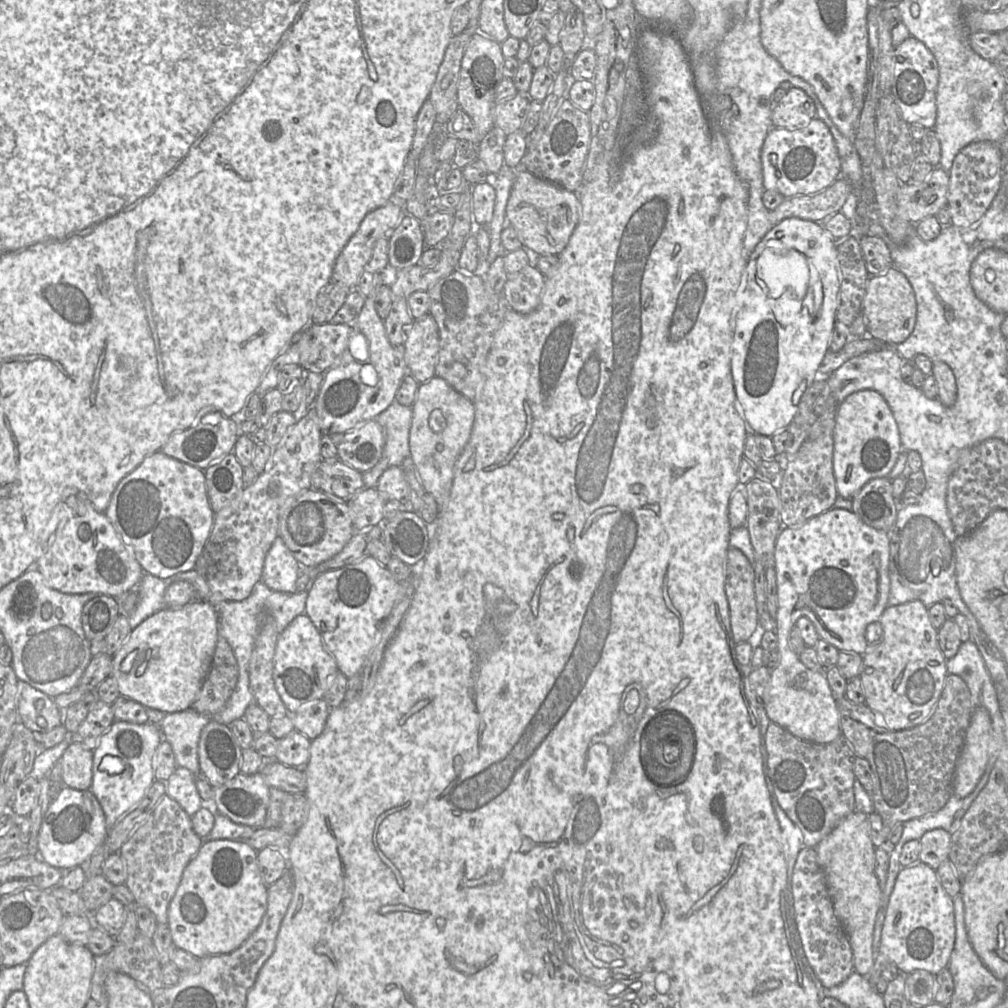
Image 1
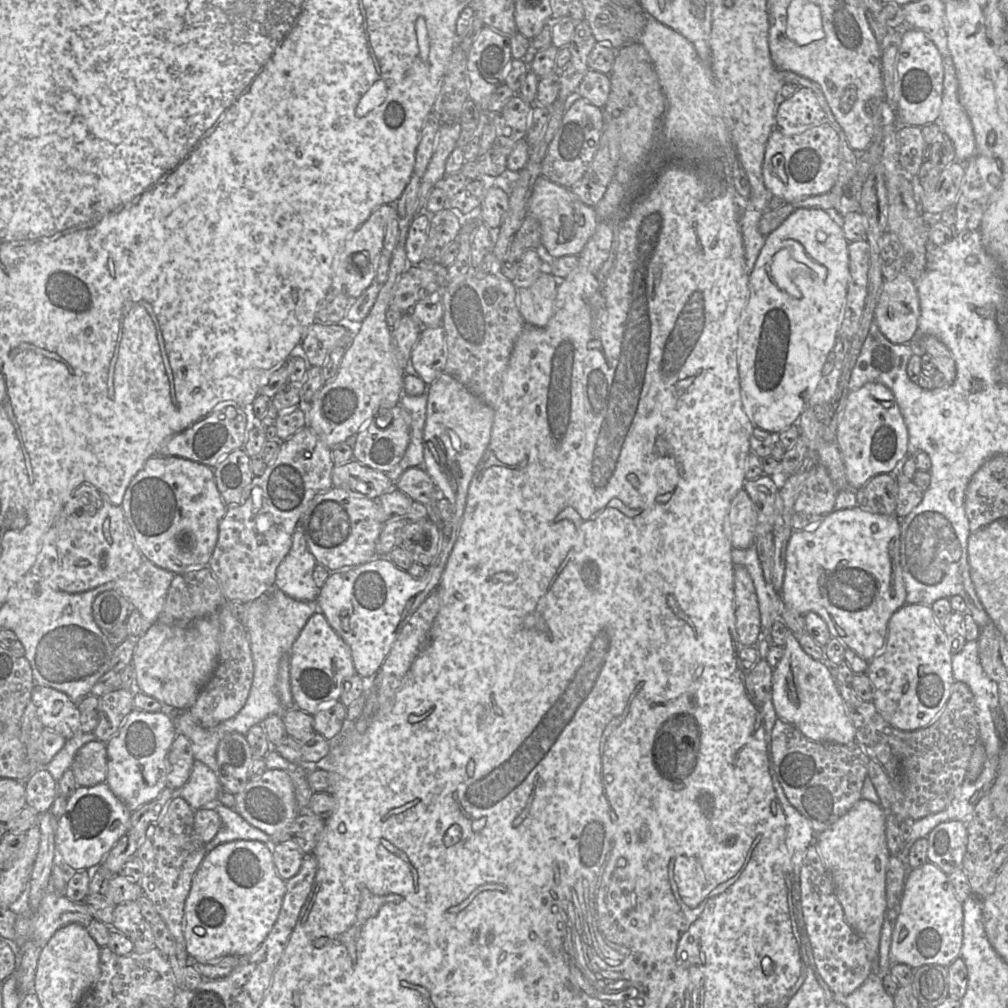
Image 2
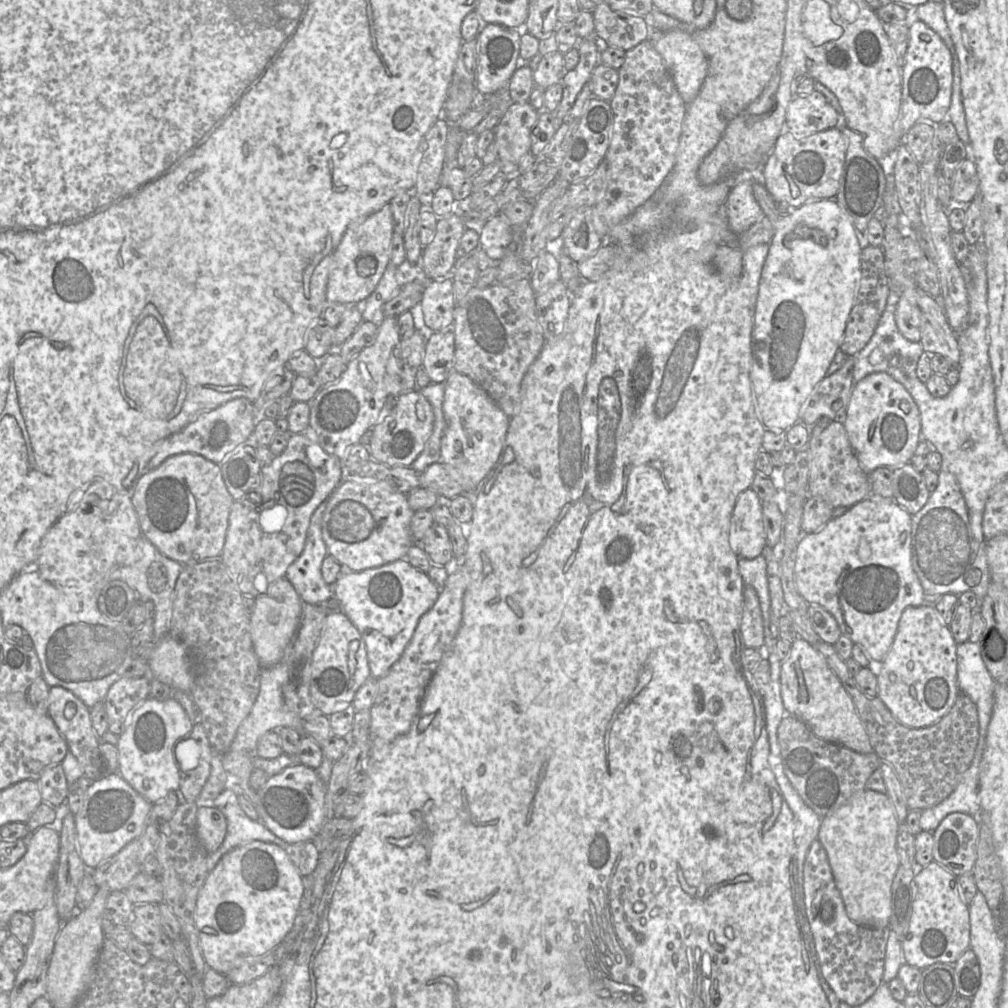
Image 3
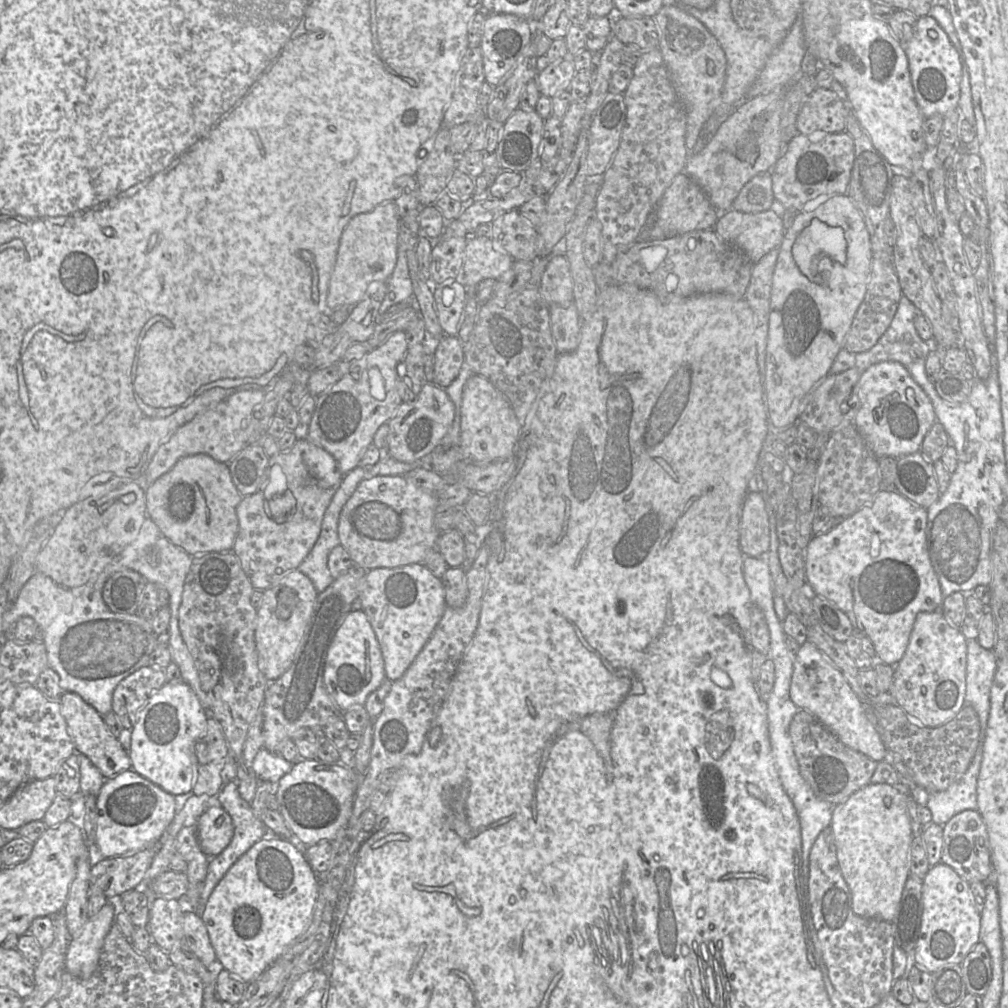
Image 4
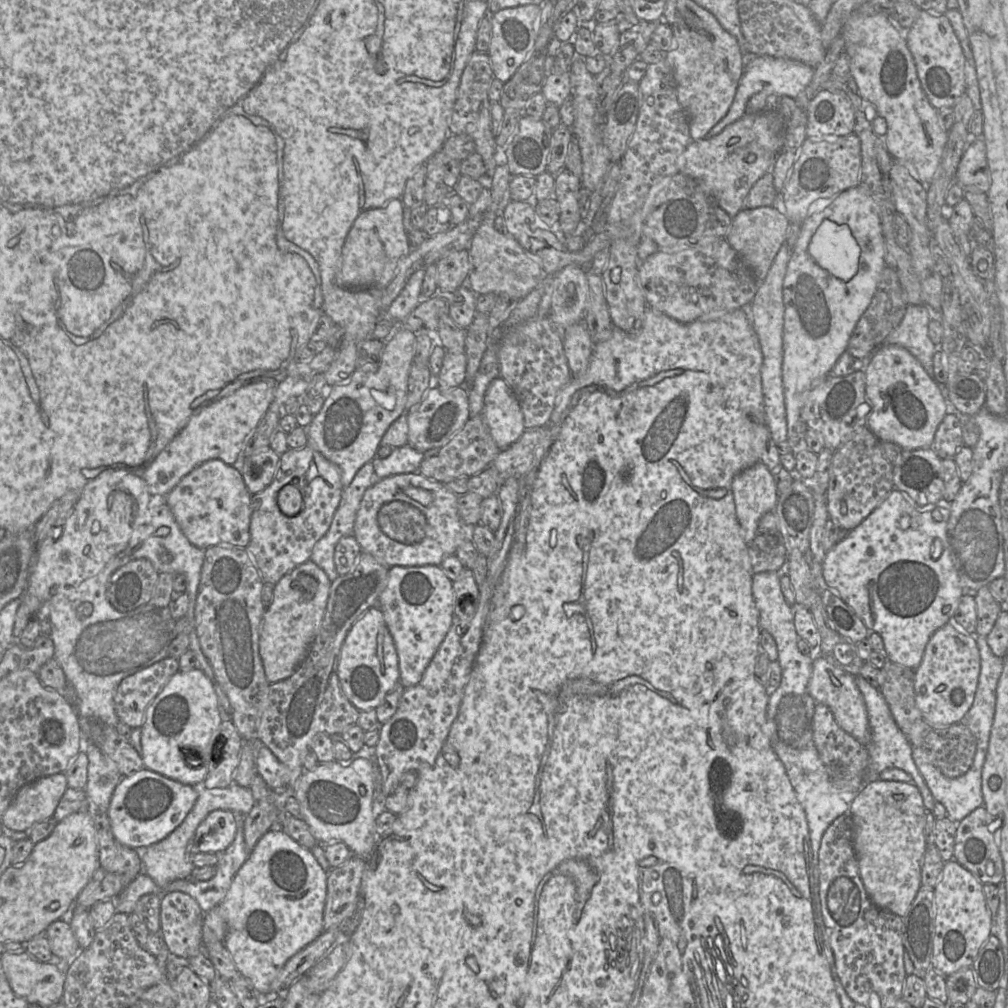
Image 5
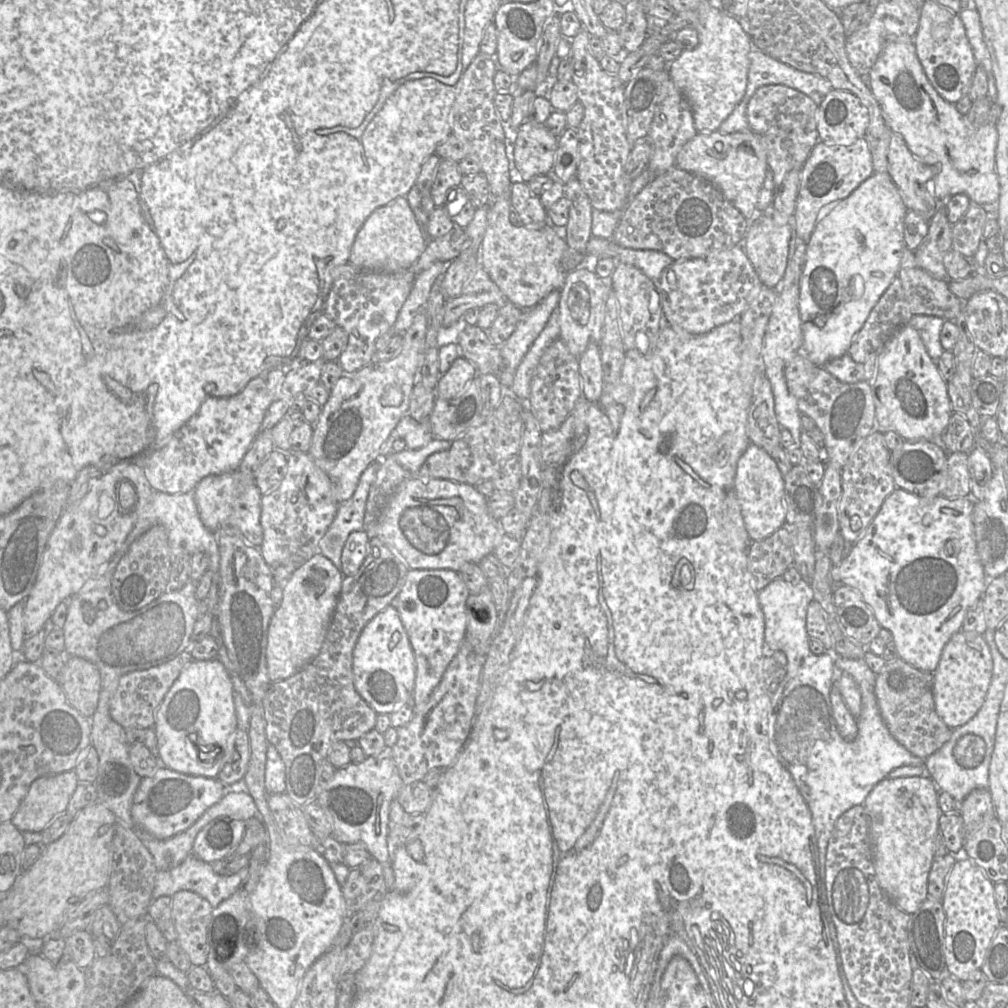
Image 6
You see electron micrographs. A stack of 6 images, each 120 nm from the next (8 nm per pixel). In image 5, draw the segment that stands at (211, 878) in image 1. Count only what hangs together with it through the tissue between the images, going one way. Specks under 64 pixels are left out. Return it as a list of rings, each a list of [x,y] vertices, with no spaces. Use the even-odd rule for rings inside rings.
[[[269,830],[250,852],[236,873],[231,886],[219,903],[226,924],[224,945],[238,971],[263,995],[270,995],[270,985],[285,963],[323,932],[327,894],[327,873],[310,849],[303,847],[283,830]]]

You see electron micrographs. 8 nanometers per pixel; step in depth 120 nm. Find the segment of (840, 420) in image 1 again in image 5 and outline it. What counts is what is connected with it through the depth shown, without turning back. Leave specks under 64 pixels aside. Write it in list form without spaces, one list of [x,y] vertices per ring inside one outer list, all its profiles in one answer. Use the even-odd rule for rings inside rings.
[[[881,345],[865,362],[863,369],[866,383],[866,399],[870,406],[867,427],[881,442],[892,442],[903,451],[930,448],[938,426],[951,406],[942,394],[942,386],[930,376],[921,363],[905,348]]]

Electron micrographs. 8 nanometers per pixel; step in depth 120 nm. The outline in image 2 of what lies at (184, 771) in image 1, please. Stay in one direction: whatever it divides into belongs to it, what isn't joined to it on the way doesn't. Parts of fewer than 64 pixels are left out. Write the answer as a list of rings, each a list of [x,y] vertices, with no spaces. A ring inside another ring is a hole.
[[[195,761],[188,781],[177,790],[177,796],[183,798],[196,812],[216,800],[221,789],[216,774],[204,763]]]

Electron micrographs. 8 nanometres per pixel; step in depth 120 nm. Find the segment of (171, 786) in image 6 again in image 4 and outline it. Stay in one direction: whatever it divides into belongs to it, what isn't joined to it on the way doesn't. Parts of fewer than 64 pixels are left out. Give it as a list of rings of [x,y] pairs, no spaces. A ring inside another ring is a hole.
[[[132,769],[106,779],[96,795],[98,813],[95,846],[103,859],[130,856],[154,846],[162,838],[177,812],[175,796]]]

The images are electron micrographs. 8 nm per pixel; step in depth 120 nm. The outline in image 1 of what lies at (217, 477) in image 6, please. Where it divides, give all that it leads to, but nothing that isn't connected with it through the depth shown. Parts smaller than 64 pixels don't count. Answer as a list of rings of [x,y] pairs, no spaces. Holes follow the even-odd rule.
[[[161,451],[149,454],[118,483],[104,514],[124,543],[133,550],[144,573],[165,581],[172,581],[178,573],[195,570],[215,517],[207,493],[205,472]]]

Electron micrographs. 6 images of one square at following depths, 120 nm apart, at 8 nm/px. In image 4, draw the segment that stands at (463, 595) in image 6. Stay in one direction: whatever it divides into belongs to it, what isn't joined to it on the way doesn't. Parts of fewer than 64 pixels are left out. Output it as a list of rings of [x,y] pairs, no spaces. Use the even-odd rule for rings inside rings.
[[[423,563],[375,568],[367,572],[365,588],[358,600],[378,640],[385,677],[398,680],[420,653],[443,616],[447,606],[443,583]]]

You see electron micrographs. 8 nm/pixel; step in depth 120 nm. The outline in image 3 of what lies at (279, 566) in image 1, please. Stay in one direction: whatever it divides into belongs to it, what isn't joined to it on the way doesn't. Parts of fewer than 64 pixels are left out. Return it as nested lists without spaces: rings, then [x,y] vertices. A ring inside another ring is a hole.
[[[323,502],[312,515],[304,549],[287,568],[285,578],[303,602],[311,605],[326,604],[330,612],[337,609],[332,586],[324,581],[321,572],[323,560],[328,556],[321,532],[325,507],[326,504]]]

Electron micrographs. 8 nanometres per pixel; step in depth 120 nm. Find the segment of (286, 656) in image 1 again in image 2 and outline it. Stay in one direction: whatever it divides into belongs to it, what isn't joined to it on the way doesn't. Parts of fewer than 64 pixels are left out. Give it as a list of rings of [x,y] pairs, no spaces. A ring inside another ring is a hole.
[[[321,612],[313,614],[295,640],[289,657],[290,691],[295,705],[293,708],[313,716],[322,706],[329,705],[330,702],[340,702],[342,683],[353,674],[356,674],[356,671],[350,647],[332,629]]]

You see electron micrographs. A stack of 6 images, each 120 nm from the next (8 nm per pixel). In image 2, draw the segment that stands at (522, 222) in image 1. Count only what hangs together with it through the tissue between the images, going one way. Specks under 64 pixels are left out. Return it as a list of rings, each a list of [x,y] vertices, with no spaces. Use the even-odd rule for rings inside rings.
[[[539,176],[528,199],[528,215],[535,217],[541,227],[541,242],[548,253],[558,258],[577,255],[595,233],[598,217],[594,207],[584,204],[569,188]]]

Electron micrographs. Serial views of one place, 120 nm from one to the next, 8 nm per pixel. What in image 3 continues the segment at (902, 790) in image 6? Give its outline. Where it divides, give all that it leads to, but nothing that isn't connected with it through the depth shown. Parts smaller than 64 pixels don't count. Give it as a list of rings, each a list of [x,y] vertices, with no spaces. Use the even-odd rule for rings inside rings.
[[[863,789],[854,794],[837,810],[822,819],[818,839],[824,846],[836,885],[841,893],[848,917],[870,928],[889,927],[892,882],[900,866],[897,852],[898,821],[894,805],[886,793]]]

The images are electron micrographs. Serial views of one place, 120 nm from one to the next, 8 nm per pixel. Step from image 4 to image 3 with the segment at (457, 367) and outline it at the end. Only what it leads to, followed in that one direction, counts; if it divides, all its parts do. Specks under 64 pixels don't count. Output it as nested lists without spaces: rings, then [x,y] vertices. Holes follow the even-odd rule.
[[[451,329],[435,331],[426,341],[422,367],[432,383],[445,382],[454,371],[455,340]]]

